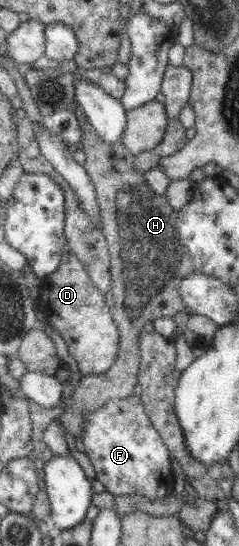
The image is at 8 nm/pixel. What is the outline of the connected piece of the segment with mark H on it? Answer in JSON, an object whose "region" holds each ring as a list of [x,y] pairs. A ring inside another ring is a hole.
{"region":[[[79,107],[74,114],[83,132],[82,141],[79,143],[82,145],[81,150],[86,156],[83,166],[95,186],[102,233],[108,243],[112,279],[110,292],[114,296],[114,302],[110,305],[110,312],[119,330],[118,356],[113,365],[106,372],[81,376],[70,404],[59,415],[64,431],[75,439],[75,437],[82,437],[82,423],[92,411],[102,408],[109,400],[125,399],[134,394],[135,386],[139,382],[140,351],[138,343],[143,332],[142,328],[158,317],[180,318],[179,311],[186,308],[186,303],[180,298],[179,284],[184,277],[194,272],[194,267],[186,245],[183,245],[183,240],[177,229],[178,211],[169,205],[165,196],[154,194],[151,191],[143,175],[135,169],[134,156],[124,146],[105,144]]]}

